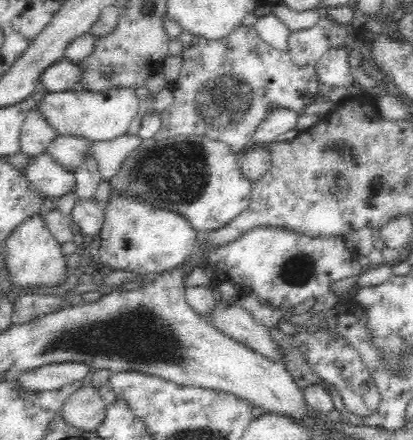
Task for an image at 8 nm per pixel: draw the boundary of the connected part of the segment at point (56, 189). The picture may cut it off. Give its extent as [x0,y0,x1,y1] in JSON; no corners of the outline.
[25,153,77,198]

